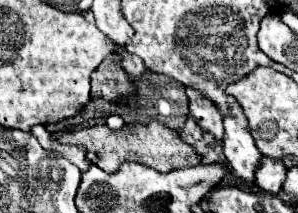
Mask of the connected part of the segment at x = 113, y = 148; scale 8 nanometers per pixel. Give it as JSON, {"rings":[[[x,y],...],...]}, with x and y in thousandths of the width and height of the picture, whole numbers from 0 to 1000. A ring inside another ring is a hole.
{"rings":[[[503,573],[503,582],[423,582],[403,610],[376,610],[356,582],[349,592],[302,592],[282,610],[255,610],[255,620],[208,620],[195,638],[201,676],[255,676],[289,695],[289,742],[336,779],[349,808],[389,808],[403,761],[416,751],[450,751],[470,770],[490,770],[517,798],[537,808],[570,808],[591,789],[638,789],[671,770],[671,732],[644,704],[644,685],[631,685],[624,667],[611,667],[611,648],[577,620],[570,601],[544,592],[537,573]]]}

